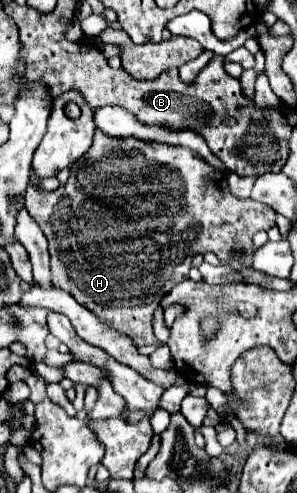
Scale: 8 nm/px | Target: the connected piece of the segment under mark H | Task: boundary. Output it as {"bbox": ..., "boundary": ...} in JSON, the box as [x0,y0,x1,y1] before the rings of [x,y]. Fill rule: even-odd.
{"bbox":[24,129,276,347],"boundary":[[[96,129],[94,143],[92,143],[90,151],[86,151],[84,159],[78,159],[76,163],[72,163],[70,177],[68,177],[66,185],[62,185],[56,191],[50,191],[50,193],[40,189],[40,187],[28,185],[26,195],[24,195],[24,205],[28,207],[28,213],[32,215],[32,219],[36,219],[36,223],[40,225],[40,229],[44,231],[44,235],[48,239],[52,283],[56,287],[68,291],[80,305],[84,305],[88,311],[92,311],[94,315],[104,319],[112,329],[120,331],[122,335],[128,335],[137,347],[159,345],[158,339],[154,337],[154,331],[152,331],[154,313],[156,313],[156,309],[160,305],[160,299],[176,283],[182,283],[188,277],[194,255],[198,255],[198,253],[200,255],[214,253],[222,263],[228,263],[228,255],[232,255],[232,251],[240,251],[244,255],[244,265],[252,267],[252,255],[254,255],[252,237],[254,237],[254,233],[268,231],[270,227],[276,225],[276,211],[272,211],[268,205],[256,203],[252,199],[234,197],[230,193],[230,189],[228,189],[226,175],[218,173],[214,167],[210,167],[206,161],[202,161],[202,157],[196,151],[184,149],[180,145],[166,145],[166,143],[156,143],[156,141],[140,141],[136,137],[110,137],[110,135],[104,135],[100,129]]]}

